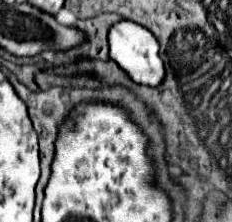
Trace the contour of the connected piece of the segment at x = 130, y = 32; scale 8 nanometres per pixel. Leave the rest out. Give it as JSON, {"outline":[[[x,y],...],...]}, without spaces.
{"outline":[[[119,21],[109,31],[111,59],[139,85],[157,87],[165,79],[165,67],[159,57],[159,43],[149,29]]]}

